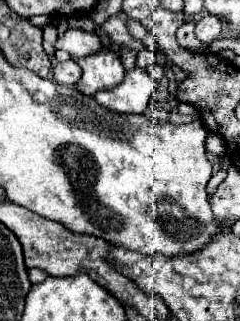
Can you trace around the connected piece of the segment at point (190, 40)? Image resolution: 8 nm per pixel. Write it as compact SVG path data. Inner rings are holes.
M186 21L180 29L178 29L178 43L184 47L184 49L190 49L190 51L206 51L206 47L194 37L194 21Z

